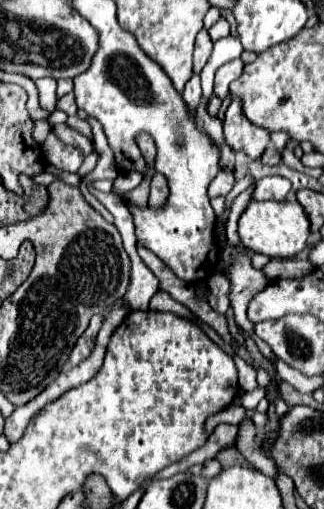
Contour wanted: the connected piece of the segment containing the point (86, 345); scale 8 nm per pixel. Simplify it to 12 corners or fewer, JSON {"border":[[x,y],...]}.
{"border":[[94,315],[72,349],[74,365],[92,353],[104,315]]}

